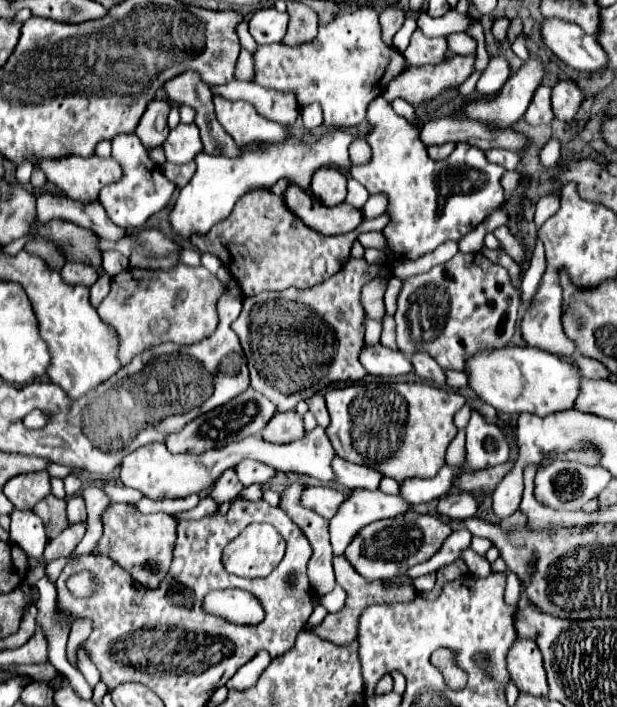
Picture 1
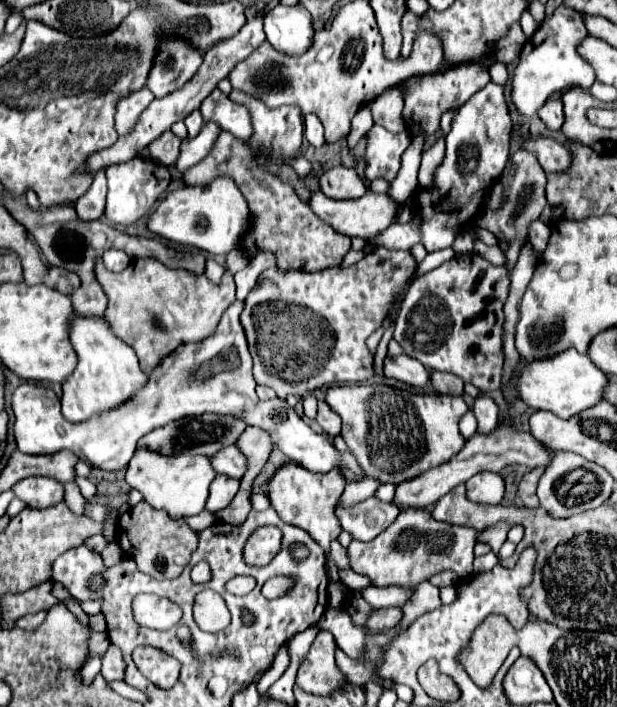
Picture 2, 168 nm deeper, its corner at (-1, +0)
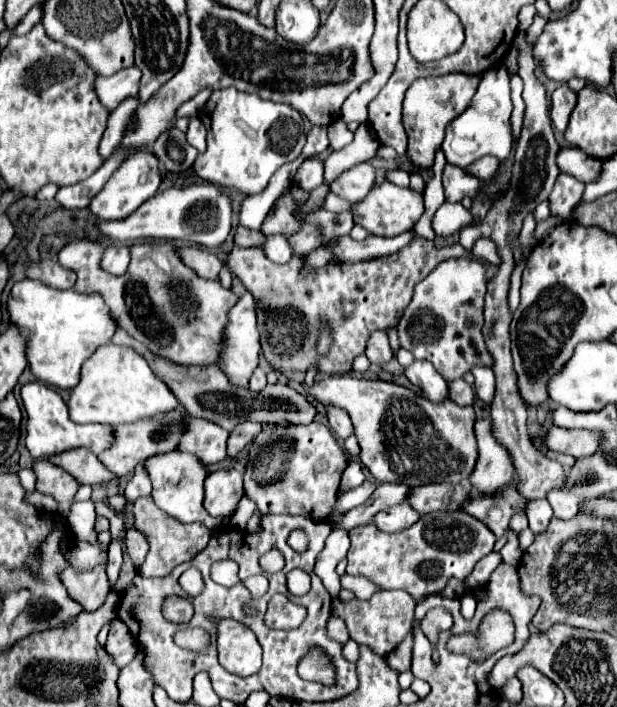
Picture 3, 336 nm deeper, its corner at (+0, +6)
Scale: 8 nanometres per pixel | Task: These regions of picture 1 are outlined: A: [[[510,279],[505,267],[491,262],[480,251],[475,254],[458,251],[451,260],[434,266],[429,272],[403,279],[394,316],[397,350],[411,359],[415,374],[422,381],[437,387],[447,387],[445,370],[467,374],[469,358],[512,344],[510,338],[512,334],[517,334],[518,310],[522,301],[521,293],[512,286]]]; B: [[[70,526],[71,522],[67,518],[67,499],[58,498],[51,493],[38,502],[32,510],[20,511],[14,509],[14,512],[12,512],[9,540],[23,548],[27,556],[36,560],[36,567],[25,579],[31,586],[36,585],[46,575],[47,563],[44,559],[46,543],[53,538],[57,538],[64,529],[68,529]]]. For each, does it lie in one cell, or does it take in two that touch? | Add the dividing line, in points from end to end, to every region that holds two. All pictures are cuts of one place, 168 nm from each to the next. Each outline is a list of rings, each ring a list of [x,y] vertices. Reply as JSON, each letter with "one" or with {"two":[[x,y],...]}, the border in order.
{"A":{"two":[[410,358],[417,352],[427,353],[444,370]]},"B":{"two":[[31,511],[43,523],[45,535],[49,539]]}}

